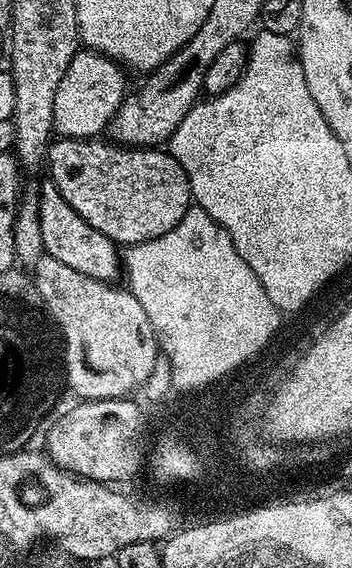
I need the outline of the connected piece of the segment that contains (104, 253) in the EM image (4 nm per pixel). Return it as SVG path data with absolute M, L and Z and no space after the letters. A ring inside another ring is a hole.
M51 180L45 181L44 187L39 187L40 196L40 227L45 239L50 240L50 253L54 260L62 260L69 268L84 270L85 273L95 274L96 277L110 278L112 274L122 272L122 254L117 243L112 242L98 228L90 228L66 200L58 192Z

